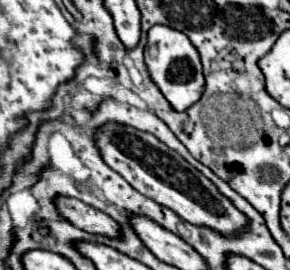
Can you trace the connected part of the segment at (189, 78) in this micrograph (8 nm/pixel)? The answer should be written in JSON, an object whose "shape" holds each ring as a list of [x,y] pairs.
{"shape":[[[153,26],[149,30],[149,38],[145,46],[145,66],[151,80],[157,84],[157,88],[161,90],[161,94],[167,98],[167,102],[175,112],[185,112],[201,98],[205,88],[203,66],[195,46],[189,42],[185,34],[169,26]]]}

